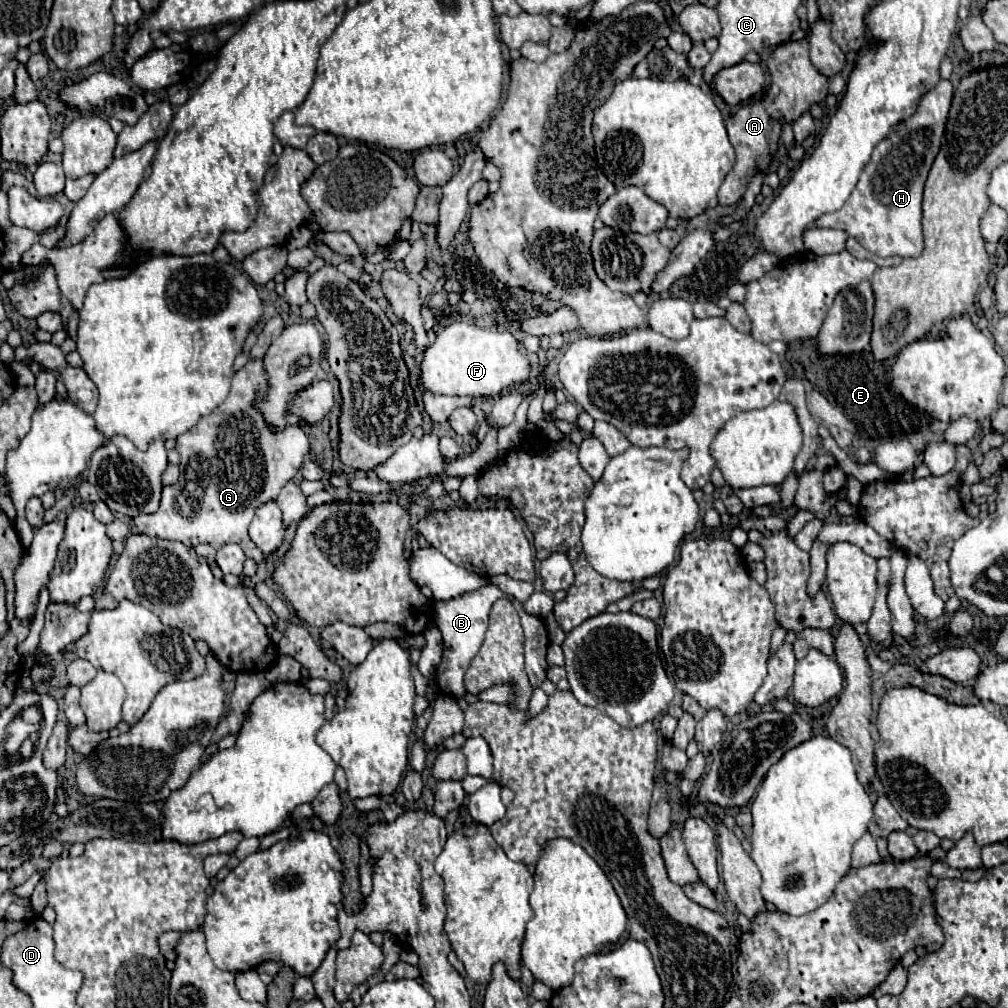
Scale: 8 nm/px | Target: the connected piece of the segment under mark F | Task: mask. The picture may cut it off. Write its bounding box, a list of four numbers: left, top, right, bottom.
[420,320,530,396]

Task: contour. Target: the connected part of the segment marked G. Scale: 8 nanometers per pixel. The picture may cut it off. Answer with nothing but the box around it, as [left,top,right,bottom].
[134,360,308,564]

